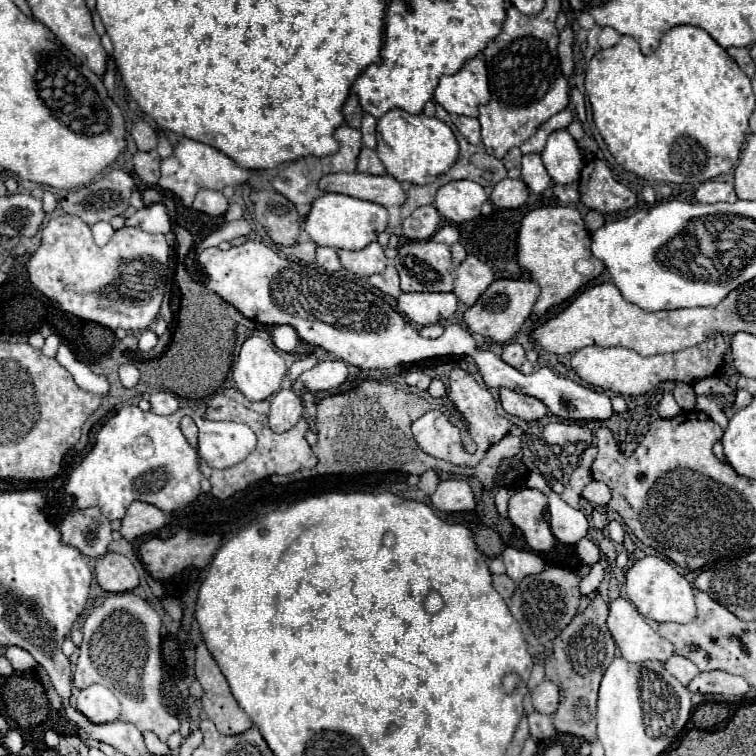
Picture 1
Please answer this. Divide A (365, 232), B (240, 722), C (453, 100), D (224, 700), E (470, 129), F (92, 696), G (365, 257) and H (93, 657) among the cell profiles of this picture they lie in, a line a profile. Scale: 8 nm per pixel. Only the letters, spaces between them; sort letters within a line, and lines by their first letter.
A
B D
C
E
F
G
H

